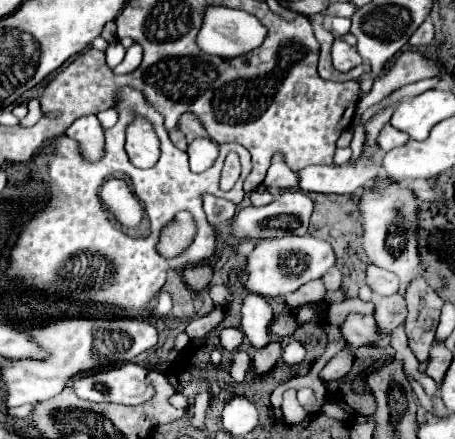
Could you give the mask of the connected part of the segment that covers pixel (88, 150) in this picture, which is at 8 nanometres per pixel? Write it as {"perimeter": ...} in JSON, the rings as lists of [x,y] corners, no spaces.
{"perimeter":[[[81,116],[69,128],[67,136],[81,144],[81,152],[87,160],[99,160],[103,156],[103,128],[97,116]]]}

